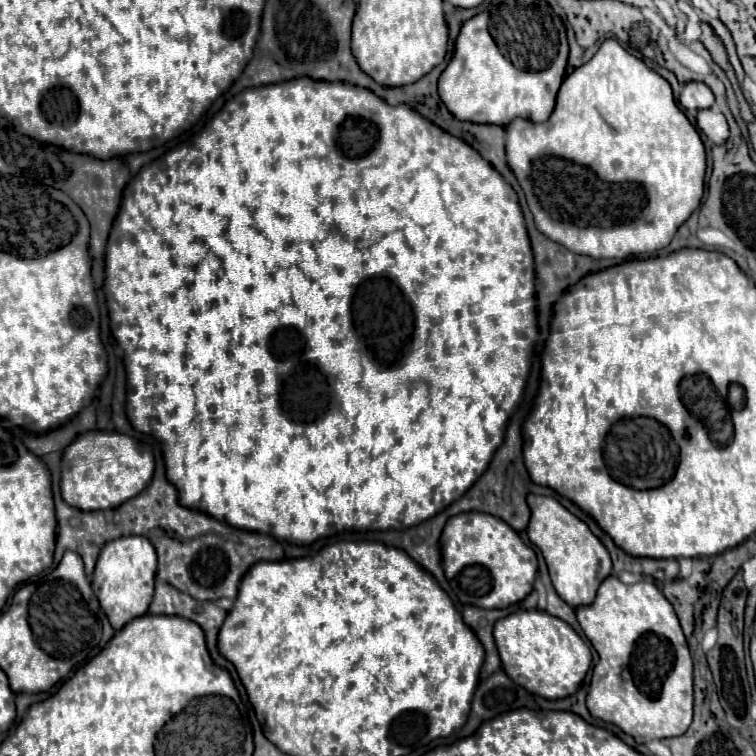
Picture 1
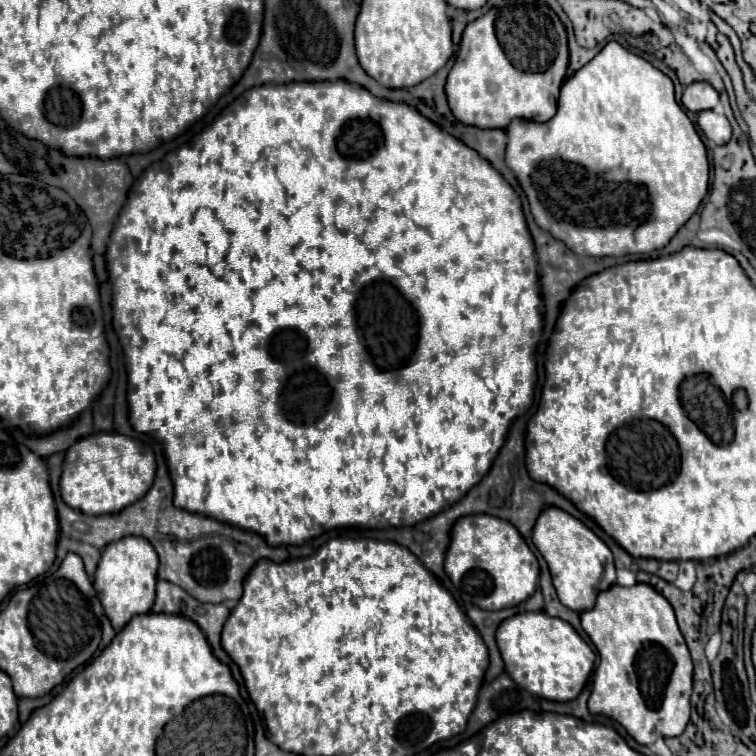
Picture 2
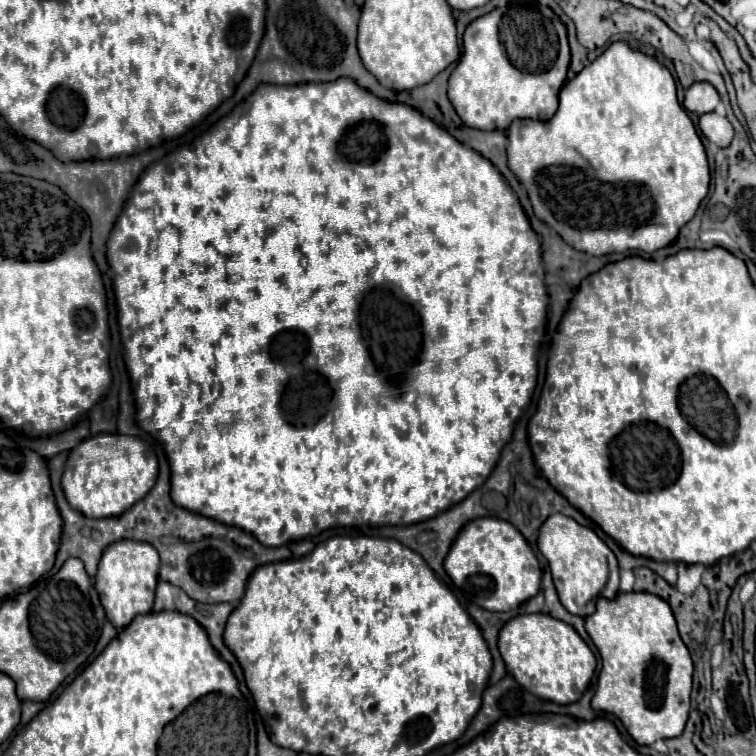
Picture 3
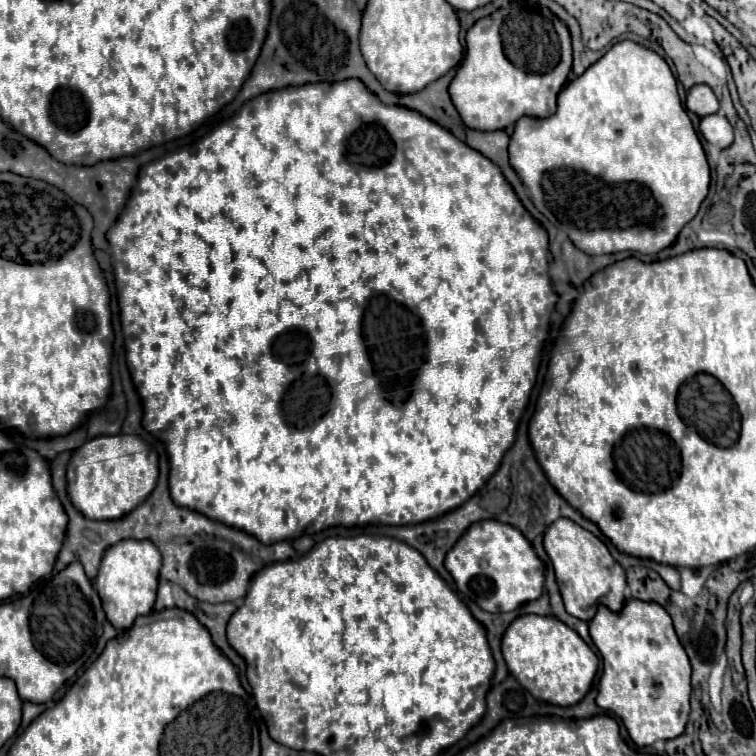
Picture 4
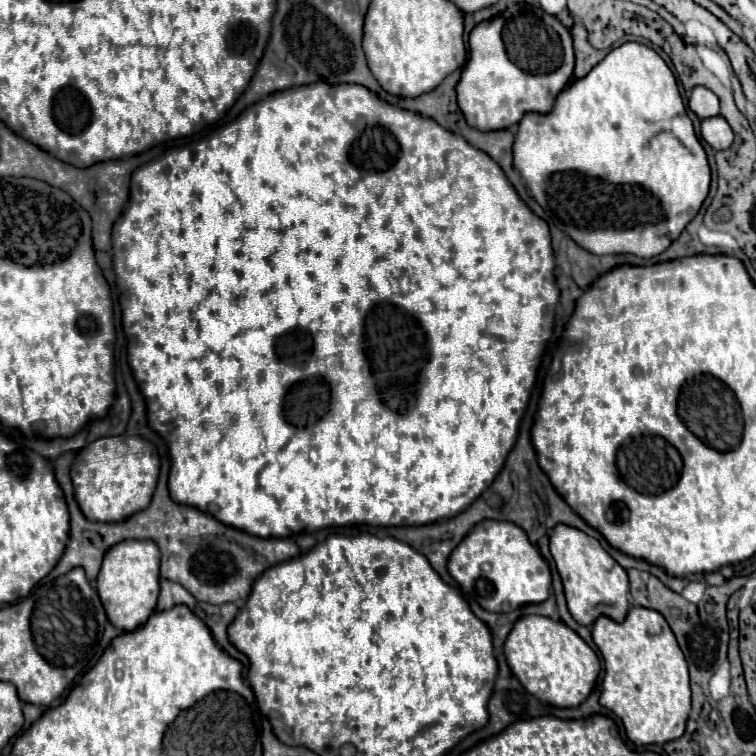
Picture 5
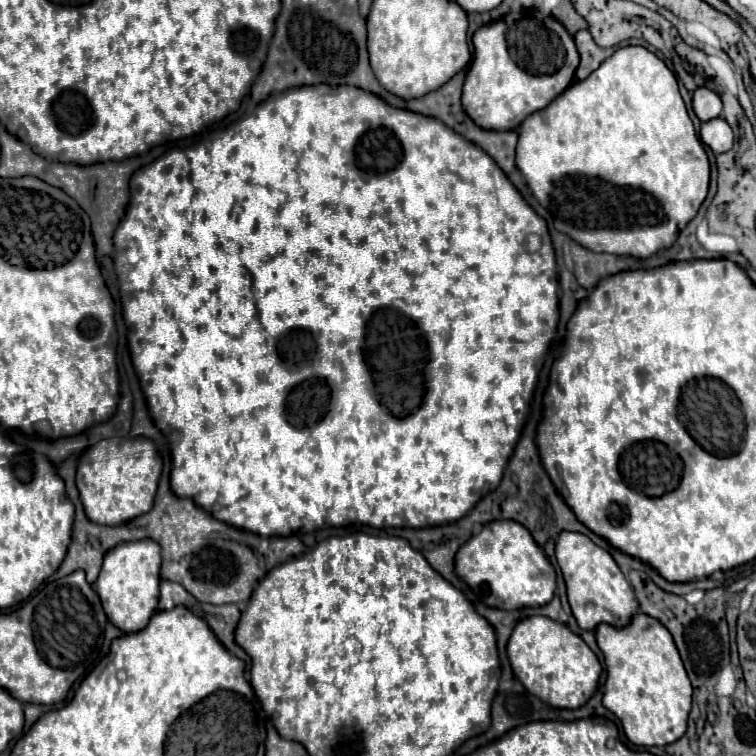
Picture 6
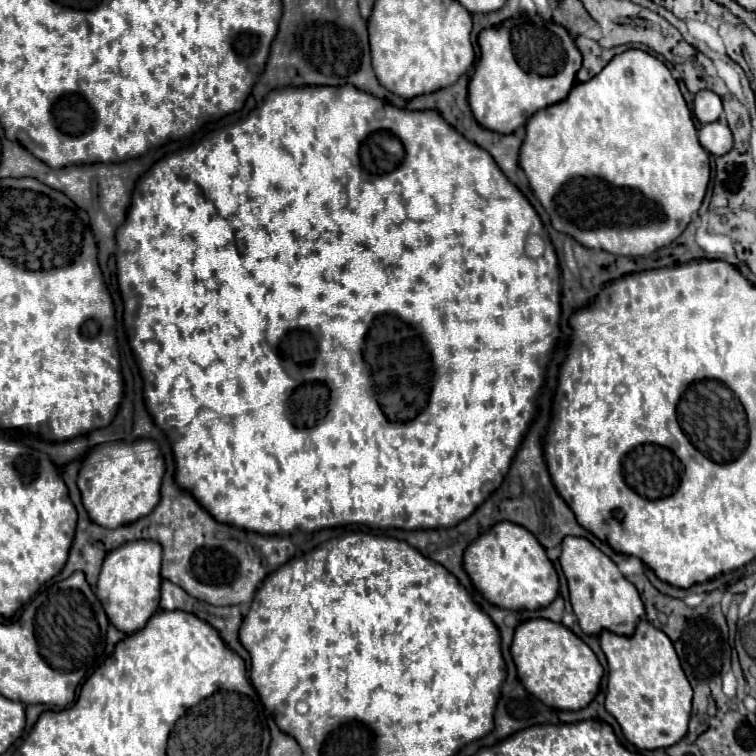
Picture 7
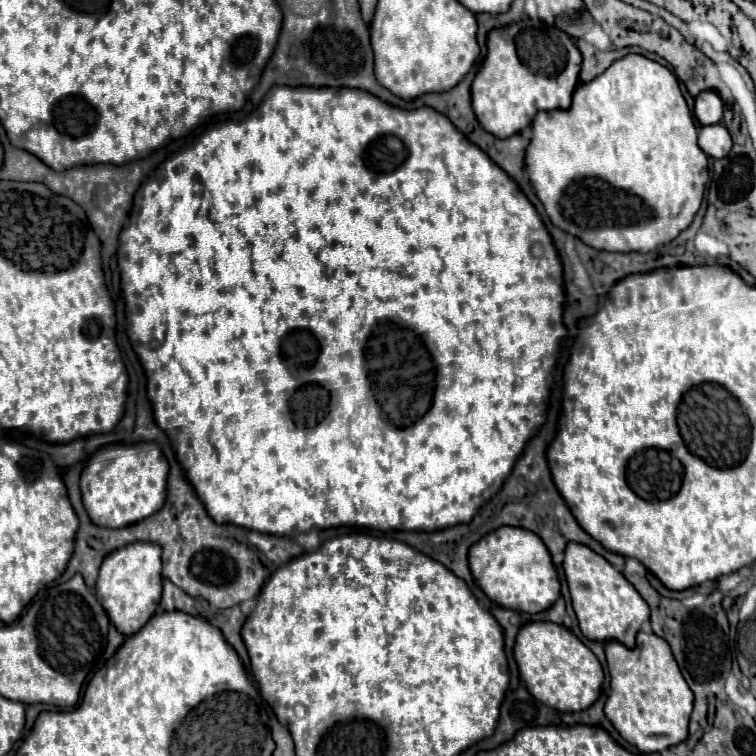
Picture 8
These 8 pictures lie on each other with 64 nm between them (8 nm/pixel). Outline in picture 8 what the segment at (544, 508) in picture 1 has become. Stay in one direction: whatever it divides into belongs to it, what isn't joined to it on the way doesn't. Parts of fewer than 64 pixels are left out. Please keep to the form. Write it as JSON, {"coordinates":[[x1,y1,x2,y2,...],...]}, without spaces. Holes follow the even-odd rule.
{"coordinates":[[570,542,564,554,566,554,564,572,566,572,572,606,582,634,588,640,596,640,596,642,616,640,626,648,634,648,636,634,642,630,644,622,650,620,650,608,646,600,608,560,592,552,588,546]]}

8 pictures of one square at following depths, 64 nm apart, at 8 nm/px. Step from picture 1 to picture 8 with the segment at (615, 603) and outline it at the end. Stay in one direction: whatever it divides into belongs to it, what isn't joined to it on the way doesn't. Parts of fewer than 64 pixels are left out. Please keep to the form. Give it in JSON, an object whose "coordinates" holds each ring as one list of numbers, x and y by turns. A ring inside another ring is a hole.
{"coordinates":[[640,632,634,650,628,650,624,644,616,640,606,642,606,658,610,670,610,696,606,700,604,714,612,722,612,726,620,732,620,736,644,754,662,752,664,748,684,742,688,738,688,722,692,714,694,694,680,674,680,668,670,652,670,646,656,634]]}

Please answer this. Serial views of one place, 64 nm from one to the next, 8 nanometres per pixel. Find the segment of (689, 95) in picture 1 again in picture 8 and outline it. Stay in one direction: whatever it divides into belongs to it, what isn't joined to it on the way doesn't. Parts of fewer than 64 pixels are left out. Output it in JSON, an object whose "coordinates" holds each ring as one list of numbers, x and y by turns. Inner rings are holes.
{"coordinates":[[708,90,708,92,700,92,696,96,694,114,702,126,718,124,722,120,722,110,724,110,724,104,716,92]]}

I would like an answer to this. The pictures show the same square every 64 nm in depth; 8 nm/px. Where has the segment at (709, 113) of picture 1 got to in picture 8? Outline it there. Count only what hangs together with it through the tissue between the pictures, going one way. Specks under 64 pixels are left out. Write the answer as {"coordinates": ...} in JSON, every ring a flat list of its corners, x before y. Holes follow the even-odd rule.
{"coordinates":[[722,122,712,126,702,126,698,134,698,146,710,158,724,158,732,148,732,138]]}

